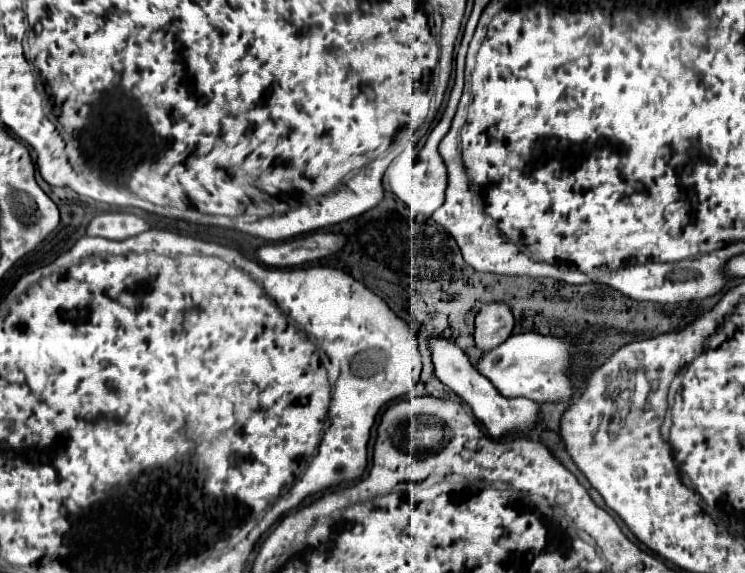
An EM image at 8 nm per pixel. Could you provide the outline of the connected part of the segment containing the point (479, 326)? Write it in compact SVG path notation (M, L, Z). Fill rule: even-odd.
M487 303L475 317L475 347L489 353L501 345L513 331L513 315L505 303Z

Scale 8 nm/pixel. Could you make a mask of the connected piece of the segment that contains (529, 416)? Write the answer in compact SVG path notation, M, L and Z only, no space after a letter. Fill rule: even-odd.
M437 337L437 339L431 339L429 341L431 345L431 351L433 351L433 363L435 363L435 375L457 395L461 397L473 411L475 419L481 421L489 435L493 439L499 439L501 435L505 433L511 433L511 431L527 431L527 429L533 429L539 421L541 421L541 407L529 399L523 399L523 397L517 397L517 399L507 399L507 397L501 397L497 393L497 389L491 385L491 381L487 377L483 377L471 363L469 359L465 357L465 353L451 341L443 339L443 337Z

